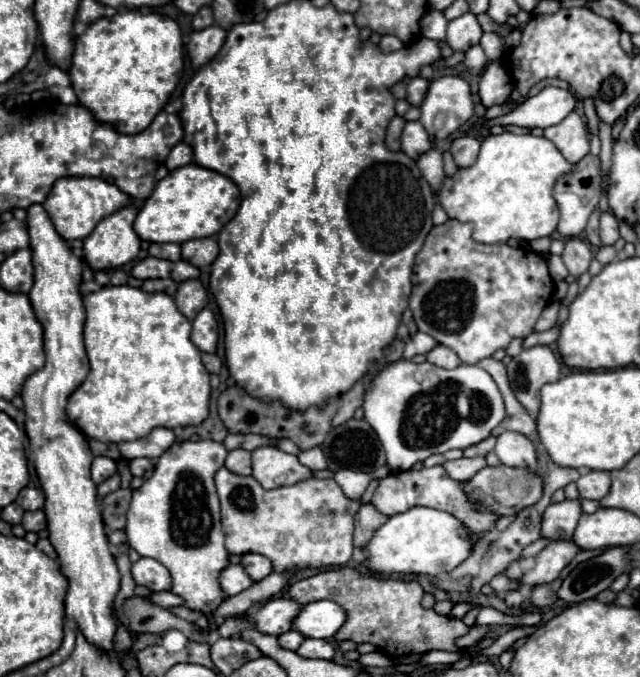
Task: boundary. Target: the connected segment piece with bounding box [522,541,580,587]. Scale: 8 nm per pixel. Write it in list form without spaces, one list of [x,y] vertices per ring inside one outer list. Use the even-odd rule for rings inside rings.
[[[552,541],[544,551],[536,557],[536,567],[522,577],[524,585],[542,585],[552,583],[562,569],[574,559],[580,547],[574,541]]]

